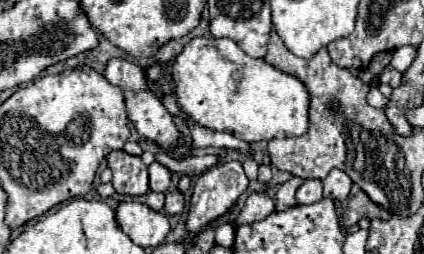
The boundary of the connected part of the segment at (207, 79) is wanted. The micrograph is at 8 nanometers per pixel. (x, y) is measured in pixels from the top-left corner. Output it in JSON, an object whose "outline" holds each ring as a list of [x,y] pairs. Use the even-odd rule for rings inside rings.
{"outline":[[[190,39],[174,59],[172,79],[182,111],[208,129],[230,131],[246,143],[294,137],[308,131],[310,97],[306,87],[264,59],[248,57],[232,39]]]}

